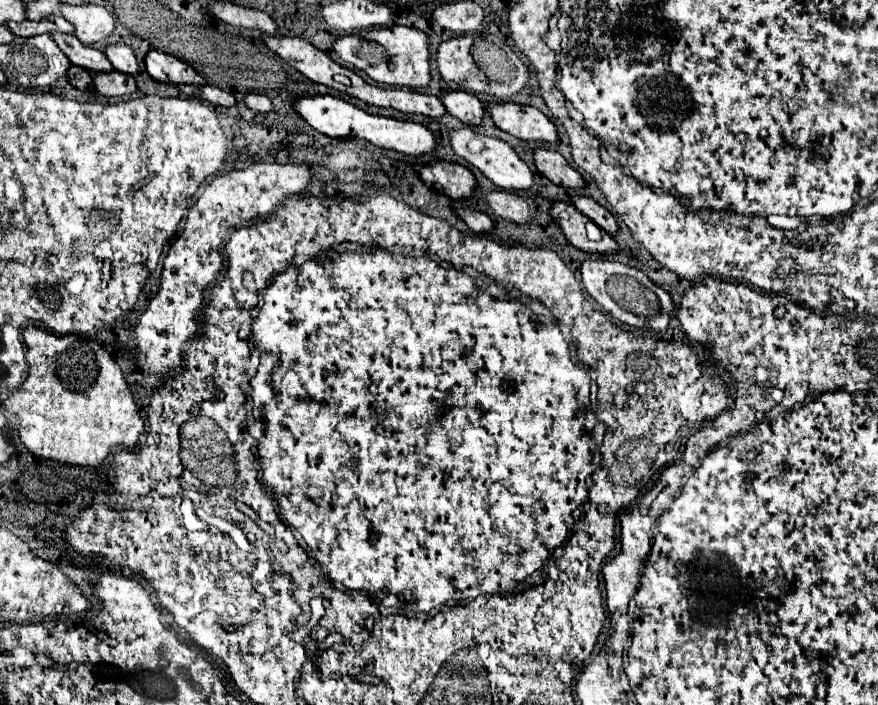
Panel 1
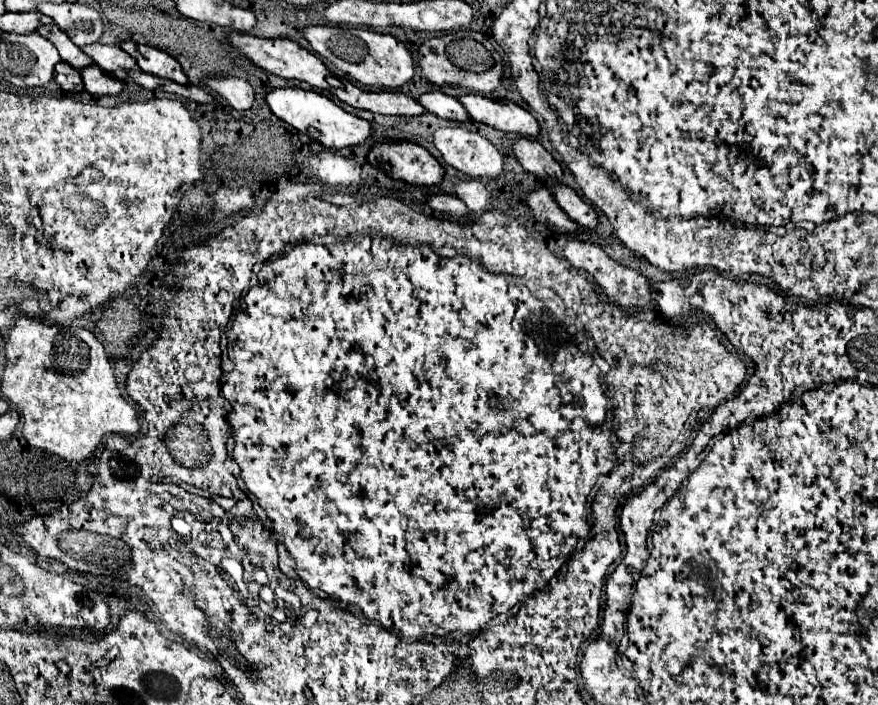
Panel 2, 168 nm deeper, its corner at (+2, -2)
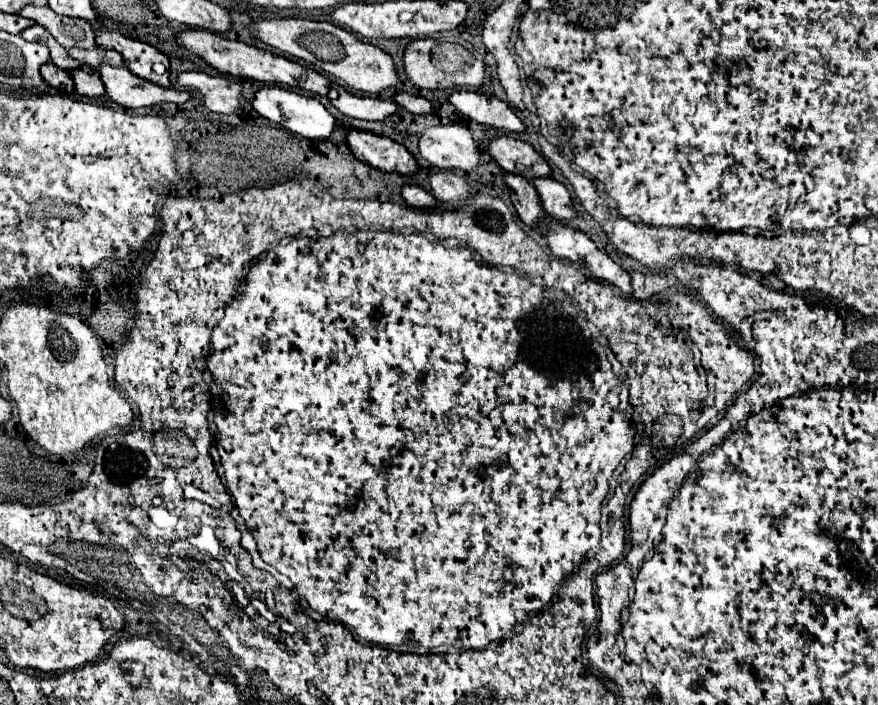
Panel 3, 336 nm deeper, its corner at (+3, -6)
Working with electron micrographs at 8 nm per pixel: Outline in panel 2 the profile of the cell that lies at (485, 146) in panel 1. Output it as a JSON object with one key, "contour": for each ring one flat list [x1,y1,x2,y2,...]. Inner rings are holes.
{"contour":[[444,127,434,131,434,147,454,169,470,177,496,177,502,173,504,157,482,135,464,127]]}

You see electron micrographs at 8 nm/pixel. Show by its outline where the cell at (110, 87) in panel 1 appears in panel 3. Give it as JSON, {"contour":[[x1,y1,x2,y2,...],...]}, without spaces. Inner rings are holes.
{"contour":[[81,65,79,69,71,71,71,77,75,81,75,89,79,95,85,97,101,97,105,95,105,85,101,85,101,77,97,69,89,65]]}

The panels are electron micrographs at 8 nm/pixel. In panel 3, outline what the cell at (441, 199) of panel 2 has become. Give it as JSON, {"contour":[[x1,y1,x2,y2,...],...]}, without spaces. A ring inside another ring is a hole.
{"contour":[[405,185,403,187,403,199,411,207,433,207,433,205,437,205,437,199,417,185]]}

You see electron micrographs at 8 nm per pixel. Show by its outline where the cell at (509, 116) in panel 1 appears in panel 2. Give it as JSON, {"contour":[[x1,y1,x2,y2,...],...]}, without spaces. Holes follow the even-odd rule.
{"contour":[[470,93,470,95,462,95,458,101,466,107,472,121,490,125,500,131,518,133,524,137,538,135,540,127,538,121,532,117,532,113,528,113,526,109,518,107,508,99,490,99,486,95]]}

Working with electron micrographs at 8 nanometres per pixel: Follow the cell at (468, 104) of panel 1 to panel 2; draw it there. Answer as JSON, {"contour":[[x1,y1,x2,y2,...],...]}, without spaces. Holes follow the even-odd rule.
{"contour":[[430,91,430,93,420,95,418,103,424,105,426,111,430,111,446,121,458,121,458,123,468,121,468,113,466,113,466,109,462,109,462,103,440,91]]}

